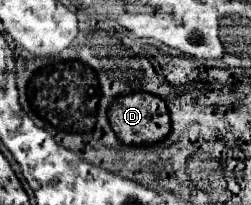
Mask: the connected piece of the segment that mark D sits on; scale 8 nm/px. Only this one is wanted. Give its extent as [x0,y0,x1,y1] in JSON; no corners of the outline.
[108,92,172,146]

